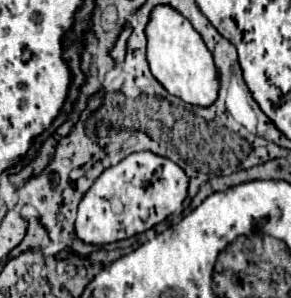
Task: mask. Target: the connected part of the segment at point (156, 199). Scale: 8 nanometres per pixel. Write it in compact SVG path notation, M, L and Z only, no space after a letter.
M142 151L142 153L132 153L126 159L122 159L118 165L108 167L98 179L96 183L88 189L88 193L82 197L80 205L78 205L78 215L76 215L76 235L92 245L106 245L106 243L114 243L126 237L132 237L136 233L144 233L148 229L152 229L154 225L158 225L160 221L164 221L168 215L172 215L174 211L182 209L180 203L186 199L188 195L188 177L184 175L182 169L162 169L164 165L164 157L158 157L150 151Z

